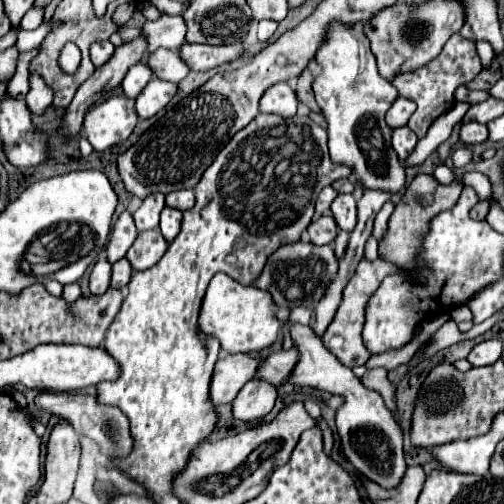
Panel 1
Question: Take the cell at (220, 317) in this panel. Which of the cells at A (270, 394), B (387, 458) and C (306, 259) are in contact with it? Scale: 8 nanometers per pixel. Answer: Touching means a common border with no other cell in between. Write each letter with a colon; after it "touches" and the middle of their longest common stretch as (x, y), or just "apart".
A: apart
B: touches (276, 317)
C: touches (265, 291)

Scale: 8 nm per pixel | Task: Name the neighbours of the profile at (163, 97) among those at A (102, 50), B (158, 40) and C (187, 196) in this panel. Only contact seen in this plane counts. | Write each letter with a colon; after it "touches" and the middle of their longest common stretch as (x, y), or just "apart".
A: apart
B: apart
C: apart

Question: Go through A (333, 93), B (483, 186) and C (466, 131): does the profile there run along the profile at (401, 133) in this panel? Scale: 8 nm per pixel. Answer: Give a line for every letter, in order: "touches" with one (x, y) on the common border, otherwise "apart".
A: touches (392, 146)
B: apart
C: apart

